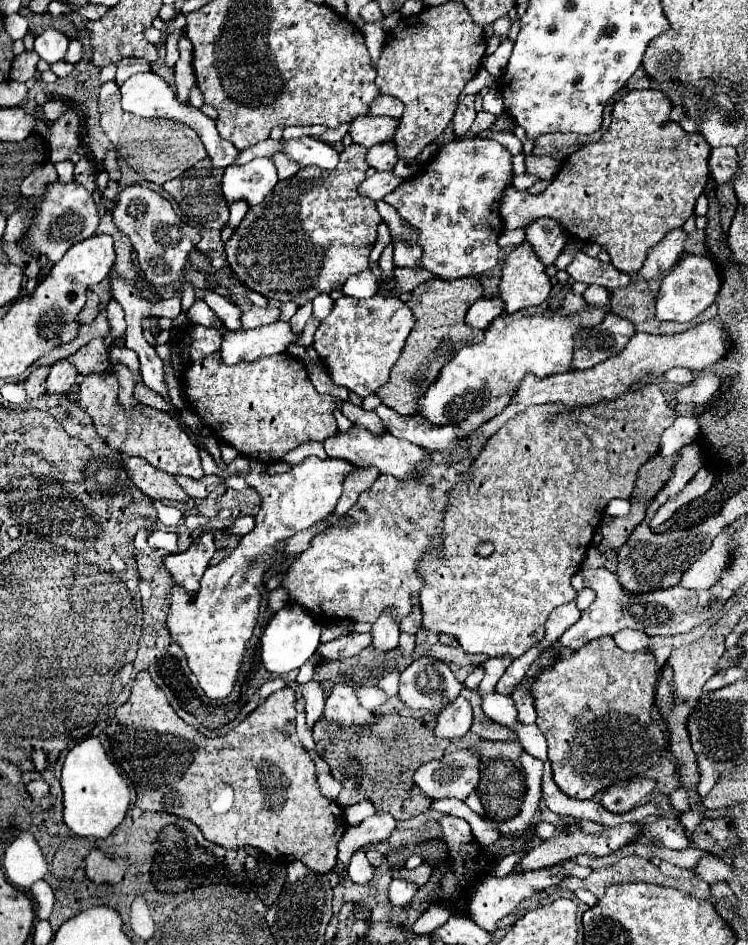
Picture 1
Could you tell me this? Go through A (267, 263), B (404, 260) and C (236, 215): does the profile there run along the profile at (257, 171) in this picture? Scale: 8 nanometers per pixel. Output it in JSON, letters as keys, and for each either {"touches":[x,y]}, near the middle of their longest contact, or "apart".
{"A":{"touches":[267,196]},"B":"apart","C":{"touches":[241,200]}}

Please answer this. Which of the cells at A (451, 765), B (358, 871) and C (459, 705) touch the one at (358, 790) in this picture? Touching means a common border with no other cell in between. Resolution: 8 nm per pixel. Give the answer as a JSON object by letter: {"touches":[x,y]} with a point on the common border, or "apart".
{"A":{"touches":[417,785]},"B":"apart","C":{"touches":[435,727]}}

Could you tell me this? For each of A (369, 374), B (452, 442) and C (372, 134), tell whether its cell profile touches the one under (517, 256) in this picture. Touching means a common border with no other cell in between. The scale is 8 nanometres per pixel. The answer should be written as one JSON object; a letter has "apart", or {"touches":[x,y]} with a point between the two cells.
{"A":"apart","B":"apart","C":"apart"}

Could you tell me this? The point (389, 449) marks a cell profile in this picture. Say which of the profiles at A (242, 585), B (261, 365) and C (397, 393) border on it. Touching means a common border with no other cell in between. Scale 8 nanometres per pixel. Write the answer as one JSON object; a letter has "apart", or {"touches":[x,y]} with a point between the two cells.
{"A":{"touches":[343,458]},"B":{"touches":[330,436]},"C":"apart"}

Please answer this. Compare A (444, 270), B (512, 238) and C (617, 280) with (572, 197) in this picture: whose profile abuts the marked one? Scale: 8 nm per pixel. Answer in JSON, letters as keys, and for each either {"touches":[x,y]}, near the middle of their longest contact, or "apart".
{"A":{"touches":[499,207]},"B":{"touches":[513,229]},"C":{"touches":[620,270]}}

